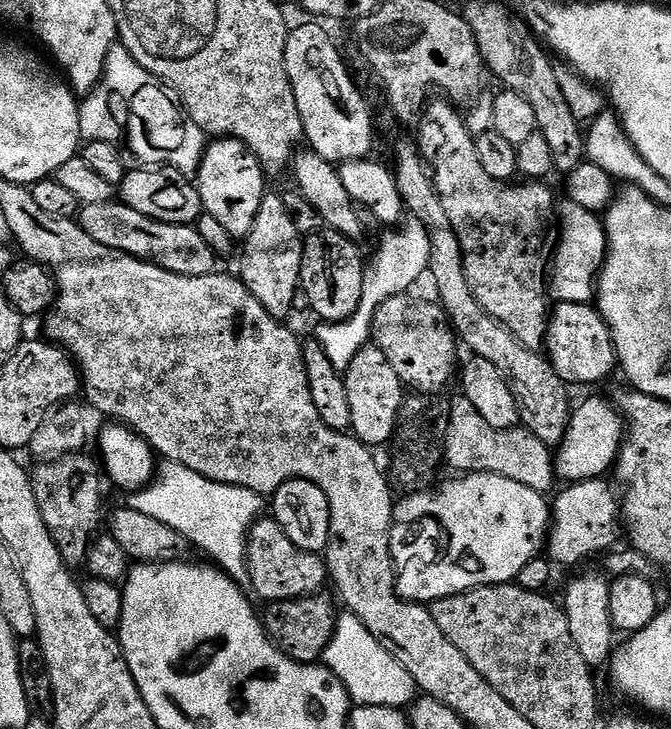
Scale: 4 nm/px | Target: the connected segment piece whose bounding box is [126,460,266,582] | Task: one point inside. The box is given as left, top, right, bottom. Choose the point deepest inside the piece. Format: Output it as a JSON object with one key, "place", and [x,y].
{"place":[217,518]}

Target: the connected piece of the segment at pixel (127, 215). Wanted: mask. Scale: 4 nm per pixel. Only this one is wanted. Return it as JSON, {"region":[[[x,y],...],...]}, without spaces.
{"region":[[[123,202],[83,205],[78,223],[90,238],[94,238],[94,242],[102,242],[102,246],[125,256],[148,260],[174,274],[209,277],[215,269],[212,267],[218,264],[214,250],[206,246],[202,234],[198,234],[193,225],[158,222],[154,218],[146,218],[146,214],[138,214],[138,210],[130,210],[130,206]]]}

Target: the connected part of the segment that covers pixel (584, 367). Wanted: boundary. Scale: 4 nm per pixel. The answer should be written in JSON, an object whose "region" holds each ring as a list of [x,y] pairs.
{"region":[[[557,303],[551,309],[548,322],[548,339],[546,341],[546,355],[552,361],[552,368],[564,379],[569,386],[575,384],[600,384],[618,368],[616,347],[608,329],[608,323],[600,317],[599,307],[592,304],[562,304]]]}

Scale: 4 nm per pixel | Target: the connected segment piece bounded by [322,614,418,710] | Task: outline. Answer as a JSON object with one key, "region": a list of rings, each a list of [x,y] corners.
{"region":[[[344,614],[337,619],[332,641],[328,643],[328,649],[325,650],[322,660],[328,669],[339,678],[342,686],[346,686],[349,701],[353,705],[390,706],[404,710],[417,699],[418,689],[414,678],[410,678],[406,666],[402,666],[402,662],[398,662],[398,658],[394,658],[394,654],[390,654],[390,650],[386,650],[386,646],[382,646],[382,642],[378,642],[378,638],[374,638],[374,634],[366,630],[366,626],[362,626],[357,616]]]}

